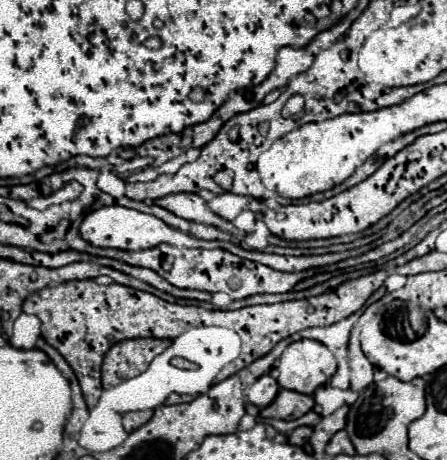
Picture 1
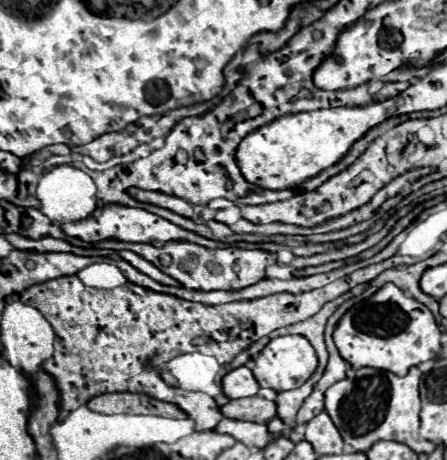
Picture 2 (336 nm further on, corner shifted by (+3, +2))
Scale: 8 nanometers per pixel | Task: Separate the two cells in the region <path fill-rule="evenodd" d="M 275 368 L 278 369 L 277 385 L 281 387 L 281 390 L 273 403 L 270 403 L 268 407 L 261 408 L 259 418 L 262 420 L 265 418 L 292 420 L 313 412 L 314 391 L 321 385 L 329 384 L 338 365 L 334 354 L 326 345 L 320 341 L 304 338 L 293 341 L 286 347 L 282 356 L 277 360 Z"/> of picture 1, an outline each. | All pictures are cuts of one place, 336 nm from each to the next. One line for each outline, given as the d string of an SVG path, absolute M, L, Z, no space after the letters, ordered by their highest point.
M304 338L286 347L275 368L278 369L277 385L281 389L313 395L318 387L329 384L338 365L326 345Z
M281 389L268 407L261 408L260 416L265 418L292 420L298 419L309 412L313 412L315 400L313 395L296 393L287 389Z

